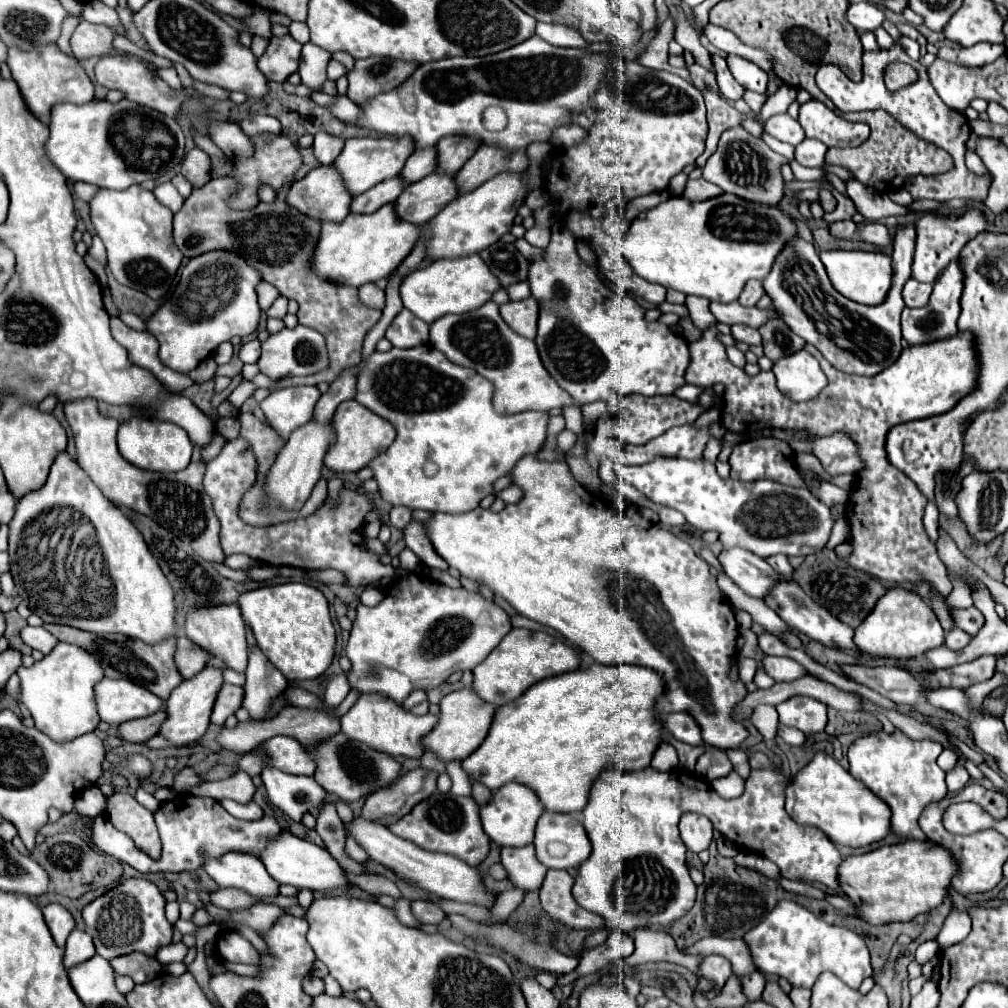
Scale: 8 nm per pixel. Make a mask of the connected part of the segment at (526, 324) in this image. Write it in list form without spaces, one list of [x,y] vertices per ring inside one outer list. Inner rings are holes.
[[[534,297],[522,301],[510,301],[500,307],[500,315],[504,321],[518,331],[522,337],[534,339],[536,337],[536,321],[538,321],[538,301]]]

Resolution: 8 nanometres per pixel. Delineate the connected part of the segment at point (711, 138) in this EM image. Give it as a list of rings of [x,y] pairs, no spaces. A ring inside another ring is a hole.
[[[706,89],[704,91],[704,102],[708,109],[708,139],[705,142],[705,151],[696,159],[696,167],[704,167],[706,161],[714,155],[718,139],[724,131],[728,131],[730,127],[740,125],[748,115],[736,111],[726,99],[722,99],[718,93]]]

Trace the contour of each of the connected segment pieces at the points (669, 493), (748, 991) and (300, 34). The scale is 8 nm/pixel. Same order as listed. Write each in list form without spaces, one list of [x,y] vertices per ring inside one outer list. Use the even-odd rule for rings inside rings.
[[[654,459],[638,467],[614,465],[614,471],[624,483],[634,485],[654,503],[684,513],[688,525],[696,531],[718,531],[724,549],[742,547],[758,557],[776,553],[806,557],[818,553],[830,537],[830,509],[814,499],[808,489],[792,489],[774,481],[736,483],[720,479],[716,467],[704,459]]]
[[[755,971],[750,975],[737,977],[747,999],[752,1002],[760,1000],[766,985],[764,976],[759,971]]]
[[[294,21],[290,27],[290,35],[298,41],[298,43],[308,43],[310,41],[310,35],[308,35],[308,27],[306,27],[306,23],[298,23],[298,21]]]

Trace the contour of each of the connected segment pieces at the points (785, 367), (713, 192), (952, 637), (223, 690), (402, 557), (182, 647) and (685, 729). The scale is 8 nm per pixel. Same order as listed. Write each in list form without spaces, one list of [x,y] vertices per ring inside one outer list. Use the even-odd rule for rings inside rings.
[[[804,349],[776,361],[772,373],[776,375],[778,389],[792,401],[814,399],[826,387],[826,377],[818,361]]]
[[[696,179],[696,181],[688,181],[684,195],[688,199],[710,199],[710,197],[718,197],[722,193],[722,189],[718,189],[718,185],[708,183],[706,179]]]
[[[950,629],[946,631],[946,641],[944,641],[944,647],[952,649],[952,651],[958,651],[962,647],[966,647],[970,643],[970,635],[962,633],[960,629]]]
[[[224,683],[216,695],[216,703],[212,707],[212,715],[210,715],[210,721],[214,725],[224,725],[226,717],[232,715],[240,705],[242,705],[242,695],[244,695],[244,689],[242,687],[236,687],[236,685],[230,685],[230,683]]]
[[[405,548],[402,553],[399,554],[399,561],[400,568],[409,572],[414,571],[419,563],[418,557],[408,548]]]
[[[178,637],[174,663],[182,679],[192,679],[196,673],[200,673],[208,659],[208,653],[202,653],[202,649],[198,649],[198,645],[194,645],[188,637]]]
[[[670,713],[670,715],[660,715],[662,725],[682,743],[688,743],[692,747],[702,747],[704,741],[700,737],[700,727],[688,713]]]

